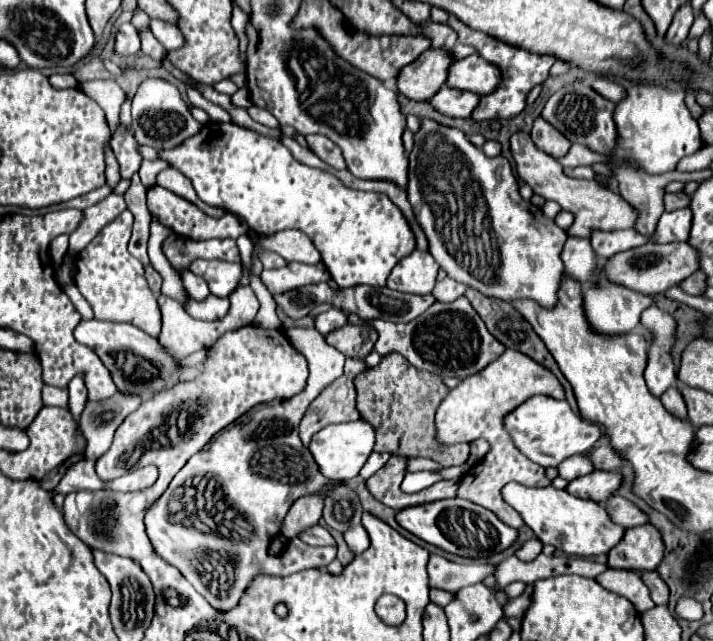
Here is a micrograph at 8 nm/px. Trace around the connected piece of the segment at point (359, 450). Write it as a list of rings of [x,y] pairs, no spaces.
[[[359,419],[359,421],[351,421],[351,423],[327,425],[325,429],[317,431],[311,437],[309,451],[315,457],[319,469],[325,477],[335,479],[335,481],[347,481],[351,477],[359,475],[361,467],[365,465],[365,461],[369,459],[369,455],[373,451],[373,445],[375,445],[375,429],[367,421]]]

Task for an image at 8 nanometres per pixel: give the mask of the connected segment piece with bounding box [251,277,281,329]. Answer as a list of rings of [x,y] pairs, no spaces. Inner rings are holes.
[[[251,277],[251,289],[255,291],[255,295],[257,295],[259,303],[261,303],[261,309],[259,309],[259,313],[255,315],[253,325],[259,325],[259,327],[263,327],[263,329],[279,329],[279,327],[281,327],[281,321],[279,321],[279,317],[277,317],[277,313],[275,313],[277,303],[275,303],[275,299],[271,297],[271,293],[267,291],[267,287],[261,283],[259,277]]]

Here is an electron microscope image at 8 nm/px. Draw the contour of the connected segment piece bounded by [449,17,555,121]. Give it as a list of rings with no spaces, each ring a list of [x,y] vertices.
[[[455,17],[449,19],[449,25],[451,25],[453,31],[459,35],[459,41],[461,41],[463,45],[475,47],[481,57],[485,57],[485,59],[491,61],[491,63],[497,63],[499,69],[501,69],[501,73],[503,73],[501,87],[497,87],[497,91],[493,91],[493,93],[489,93],[489,95],[483,95],[479,107],[473,111],[471,117],[473,117],[475,121],[485,121],[485,119],[493,121],[493,119],[509,119],[509,117],[519,115],[519,113],[523,111],[523,107],[525,107],[525,97],[527,97],[527,93],[529,93],[535,85],[539,85],[539,83],[543,83],[543,81],[547,79],[549,69],[551,69],[551,65],[555,63],[555,59],[553,59],[553,57],[547,57],[547,55],[529,53],[527,49],[521,49],[521,47],[509,45],[509,43],[497,41],[497,39],[485,35],[485,33],[473,31],[473,29],[469,29],[465,23],[461,23],[461,21],[455,19]]]

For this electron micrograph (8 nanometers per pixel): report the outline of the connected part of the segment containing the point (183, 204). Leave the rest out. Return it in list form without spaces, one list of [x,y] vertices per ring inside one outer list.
[[[151,187],[147,191],[147,205],[149,205],[149,211],[151,215],[159,217],[159,221],[163,225],[167,225],[173,233],[177,235],[183,235],[187,239],[193,239],[193,241],[207,241],[207,239],[215,239],[215,237],[229,237],[229,235],[243,235],[247,233],[247,223],[243,219],[239,219],[237,215],[233,213],[227,213],[225,217],[221,219],[215,219],[215,217],[209,217],[205,215],[203,211],[199,211],[193,203],[189,203],[187,199],[181,199],[179,195],[163,189],[163,187]]]

